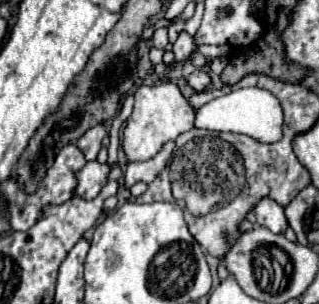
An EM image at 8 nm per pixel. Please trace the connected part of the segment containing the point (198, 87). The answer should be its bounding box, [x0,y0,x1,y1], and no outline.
[187,69,211,91]

